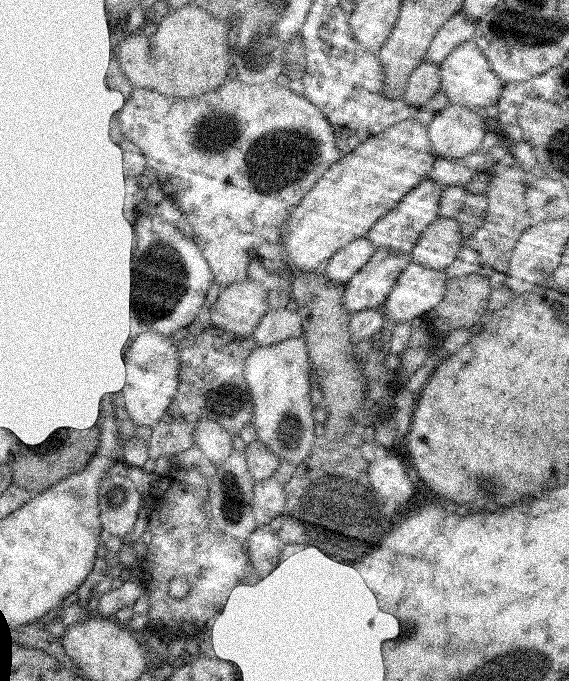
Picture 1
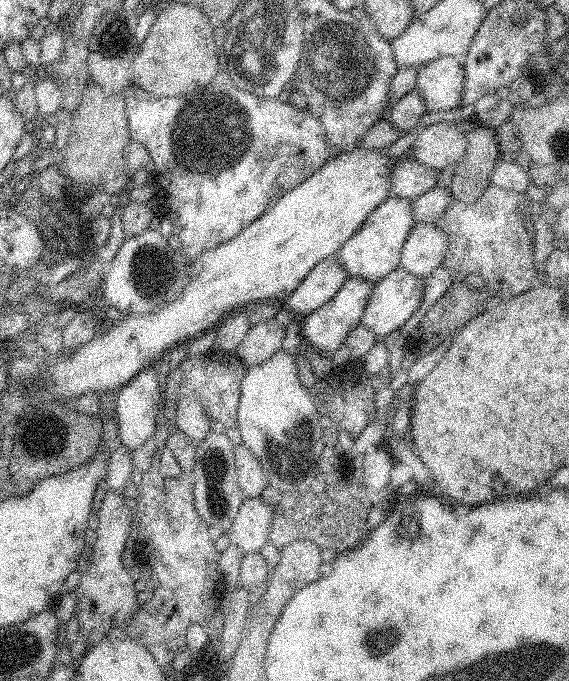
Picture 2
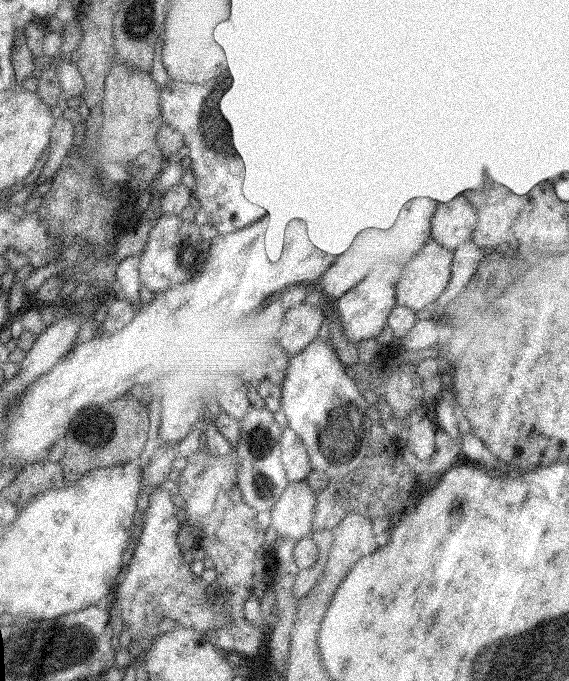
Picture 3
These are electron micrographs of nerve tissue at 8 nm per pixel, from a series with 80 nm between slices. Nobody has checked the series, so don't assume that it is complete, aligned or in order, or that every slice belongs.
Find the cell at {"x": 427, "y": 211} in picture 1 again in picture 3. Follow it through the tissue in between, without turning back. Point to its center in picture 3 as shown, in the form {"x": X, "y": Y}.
{"x": 404, "y": 223}

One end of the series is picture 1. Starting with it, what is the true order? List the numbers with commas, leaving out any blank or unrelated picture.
1, 2, 3

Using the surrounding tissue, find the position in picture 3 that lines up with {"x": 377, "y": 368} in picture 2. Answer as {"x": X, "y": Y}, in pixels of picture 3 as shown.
{"x": 419, "y": 340}

